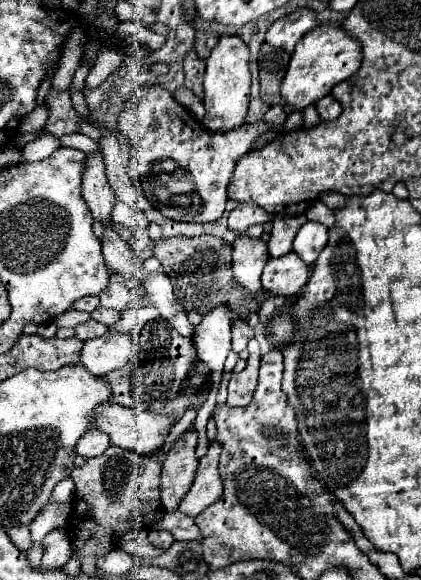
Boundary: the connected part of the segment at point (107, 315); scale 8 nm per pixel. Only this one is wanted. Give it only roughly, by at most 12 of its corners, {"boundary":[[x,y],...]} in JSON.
{"boundary":[[96,308],[90,314],[96,322],[110,326],[120,318],[118,310]]}

